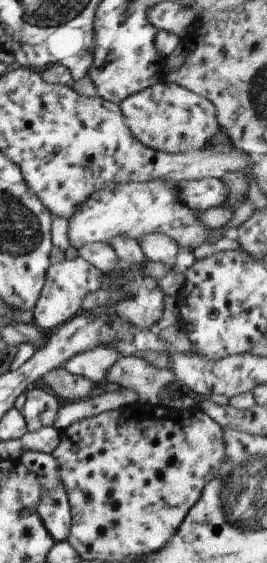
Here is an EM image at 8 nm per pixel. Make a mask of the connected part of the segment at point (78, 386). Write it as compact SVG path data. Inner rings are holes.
M58 367L46 375L42 375L38 381L44 387L51 387L53 393L60 399L68 401L80 401L92 395L94 383L84 377L70 375L64 367Z

